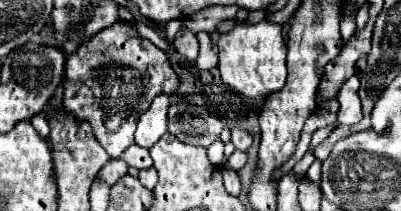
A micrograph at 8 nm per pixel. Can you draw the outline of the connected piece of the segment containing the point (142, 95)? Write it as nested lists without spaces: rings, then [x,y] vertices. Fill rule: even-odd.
[[[117,21],[115,25],[95,33],[87,43],[81,43],[77,51],[73,51],[67,57],[65,73],[69,73],[69,87],[65,83],[65,97],[63,97],[65,113],[71,113],[79,123],[87,121],[95,133],[95,139],[101,143],[101,147],[107,151],[109,157],[121,157],[123,151],[129,145],[133,145],[137,119],[143,111],[147,111],[153,97],[161,93],[173,95],[179,87],[179,77],[173,71],[165,51],[155,47],[149,39],[141,39],[135,27],[127,25],[125,21]]]

